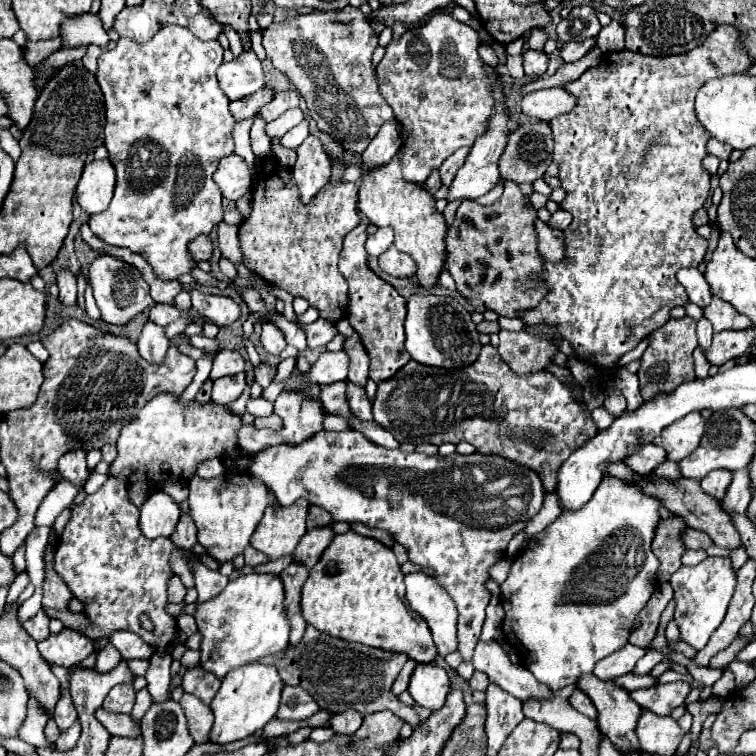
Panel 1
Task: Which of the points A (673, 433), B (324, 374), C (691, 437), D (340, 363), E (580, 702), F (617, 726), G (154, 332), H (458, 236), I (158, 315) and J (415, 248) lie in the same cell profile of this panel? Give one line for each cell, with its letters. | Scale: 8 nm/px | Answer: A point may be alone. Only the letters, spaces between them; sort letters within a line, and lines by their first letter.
A C
B D
E
F
G
H
I
J

